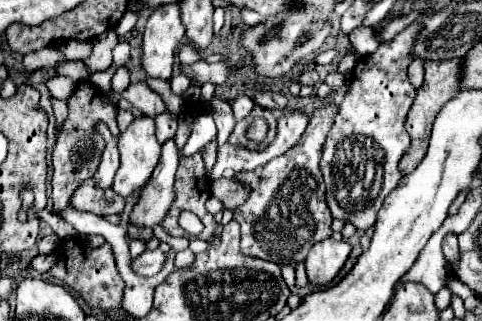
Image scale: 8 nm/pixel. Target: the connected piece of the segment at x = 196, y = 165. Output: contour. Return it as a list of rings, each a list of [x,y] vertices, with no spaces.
[[[197,151],[189,157],[181,155],[179,169],[175,175],[175,203],[171,205],[171,211],[163,219],[161,227],[165,227],[173,237],[187,237],[187,233],[177,227],[177,217],[183,209],[189,209],[203,221],[201,239],[211,241],[211,237],[215,235],[217,223],[213,221],[213,215],[207,213],[205,209],[207,199],[209,199],[209,187],[203,171],[203,151]]]

